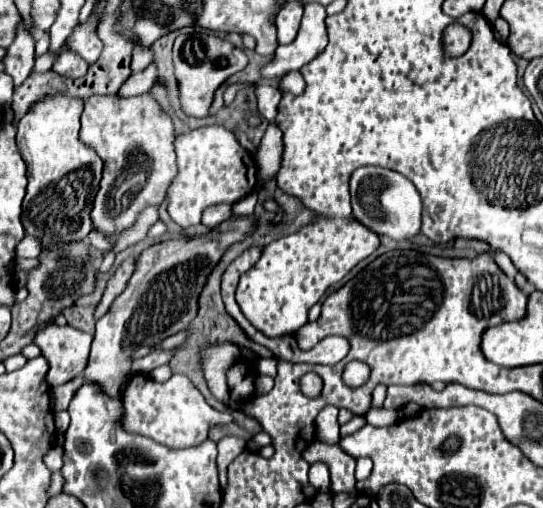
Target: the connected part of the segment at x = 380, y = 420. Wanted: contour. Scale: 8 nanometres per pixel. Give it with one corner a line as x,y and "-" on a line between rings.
371,409
365,415
368,424
377,427
388,427
397,422
397,410
394,409

